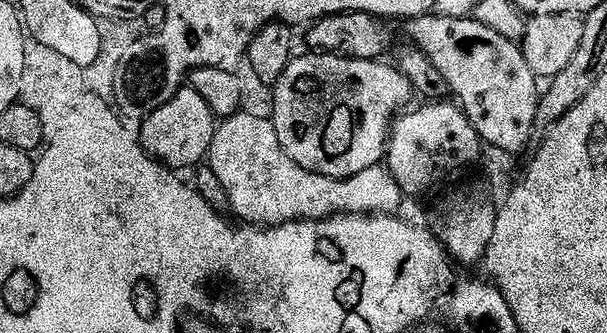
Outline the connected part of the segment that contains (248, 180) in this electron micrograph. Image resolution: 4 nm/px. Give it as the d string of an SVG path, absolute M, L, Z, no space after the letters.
M237 113L223 120L214 133L214 141L206 156L206 166L214 171L228 198L228 207L237 215L237 220L247 221L252 225L279 227L281 223L294 223L301 219L330 219L334 215L390 215L399 212L400 203L396 199L388 199L385 203L376 203L376 195L401 194L398 181L388 172L387 166L381 165L362 169L362 173L354 173L349 179L322 177L318 173L310 173L298 165L298 161L290 161L286 157L286 149L278 141L278 133L274 129L271 118L260 115L244 115Z

